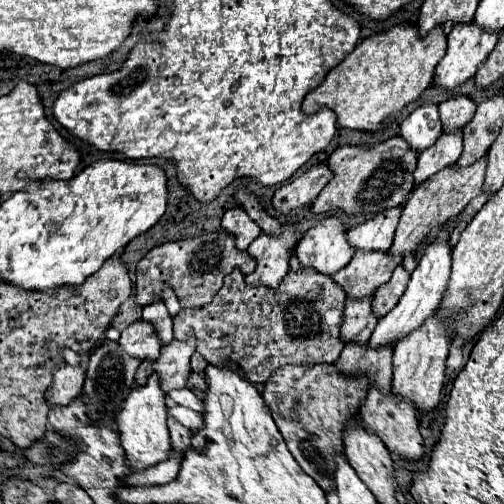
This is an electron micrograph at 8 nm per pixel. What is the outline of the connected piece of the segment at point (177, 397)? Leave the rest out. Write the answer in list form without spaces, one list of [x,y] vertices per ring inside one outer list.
[[[188,388],[172,390],[168,396],[170,396],[176,404],[180,404],[180,406],[188,406],[188,408],[192,408],[192,410],[196,410],[196,412],[204,410],[204,408],[200,406],[200,398],[198,398],[192,390],[188,390]]]

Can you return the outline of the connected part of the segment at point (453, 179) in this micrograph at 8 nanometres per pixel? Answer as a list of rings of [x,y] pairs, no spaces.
[[[482,156],[480,160],[476,160],[470,166],[460,168],[458,164],[448,166],[444,170],[440,170],[438,174],[434,174],[432,178],[428,178],[426,182],[418,184],[412,192],[412,196],[408,198],[402,216],[400,216],[400,224],[396,228],[394,234],[394,244],[390,248],[392,254],[414,254],[418,244],[426,238],[430,228],[436,228],[440,224],[444,224],[446,220],[454,220],[462,208],[482,192],[482,184],[484,184],[484,174],[486,174],[486,156]]]

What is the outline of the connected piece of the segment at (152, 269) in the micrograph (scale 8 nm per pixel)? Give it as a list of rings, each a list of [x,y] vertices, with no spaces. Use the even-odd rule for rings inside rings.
[[[210,232],[192,240],[168,242],[152,248],[140,262],[136,270],[136,302],[140,306],[150,304],[154,296],[160,298],[162,284],[166,282],[178,296],[182,308],[188,306],[204,306],[212,300],[212,296],[220,290],[222,280],[234,268],[240,268],[244,274],[250,274],[256,268],[256,258],[252,258],[246,250],[236,248],[234,234]]]

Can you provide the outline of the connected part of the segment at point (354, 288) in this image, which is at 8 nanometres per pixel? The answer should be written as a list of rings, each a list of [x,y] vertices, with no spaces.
[[[358,250],[348,266],[336,272],[332,278],[352,298],[374,294],[376,288],[388,282],[392,270],[400,264],[400,256],[392,256],[382,250]]]

